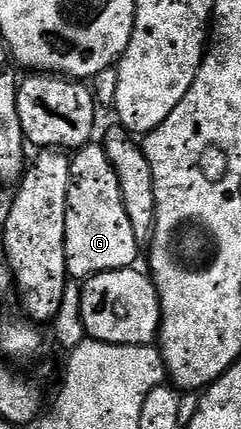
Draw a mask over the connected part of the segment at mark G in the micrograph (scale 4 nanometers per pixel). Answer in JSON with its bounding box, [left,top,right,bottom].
[64,142,140,282]

